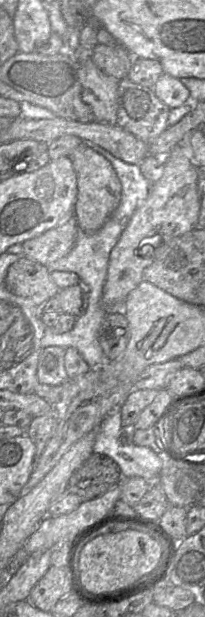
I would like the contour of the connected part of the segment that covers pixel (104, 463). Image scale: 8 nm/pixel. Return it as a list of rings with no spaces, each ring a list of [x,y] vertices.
[[[93,452],[71,476],[67,492],[89,501],[122,485],[124,480],[126,478],[113,459]]]

